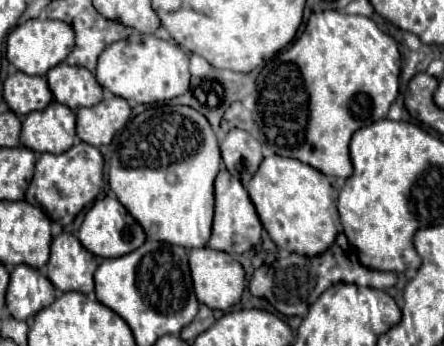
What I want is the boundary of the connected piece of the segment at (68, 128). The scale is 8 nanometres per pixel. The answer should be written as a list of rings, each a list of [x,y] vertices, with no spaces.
[[[50,102],[42,112],[36,110],[24,118],[20,142],[38,154],[60,154],[74,144],[74,136],[76,114],[60,102]]]

